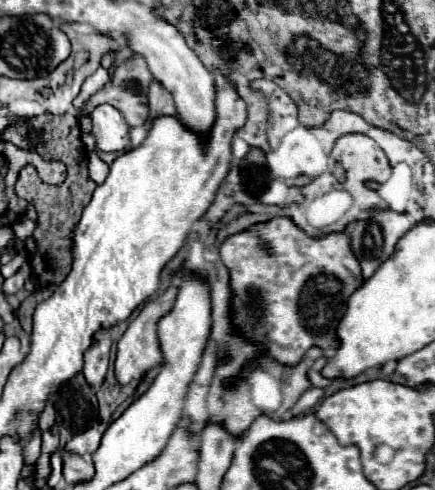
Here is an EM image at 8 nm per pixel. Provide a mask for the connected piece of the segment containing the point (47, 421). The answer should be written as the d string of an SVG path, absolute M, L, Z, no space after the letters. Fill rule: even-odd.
M48 401L44 412L40 415L38 426L42 431L47 431L56 422L56 413L53 404Z

